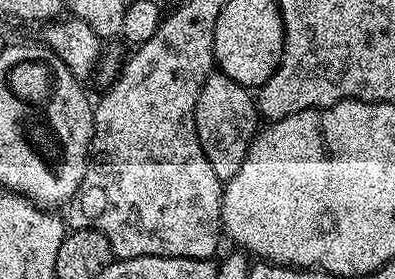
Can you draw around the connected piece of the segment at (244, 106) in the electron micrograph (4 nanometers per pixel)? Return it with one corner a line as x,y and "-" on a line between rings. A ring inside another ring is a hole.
220,71
211,72
196,98
194,121
204,158
211,164
212,170
216,170
216,178
223,182
231,180
244,163
250,144
260,128
258,105
251,89
240,82
232,82
232,78

